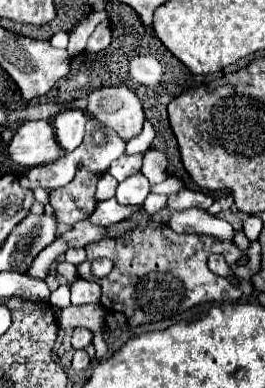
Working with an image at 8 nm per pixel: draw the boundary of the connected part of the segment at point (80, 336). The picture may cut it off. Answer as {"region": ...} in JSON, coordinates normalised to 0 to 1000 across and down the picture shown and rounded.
{"region":[[[283,848],[268,889],[275,889],[275,899],[321,899],[343,884],[343,874],[351,874],[343,853],[328,853],[328,848]]]}

